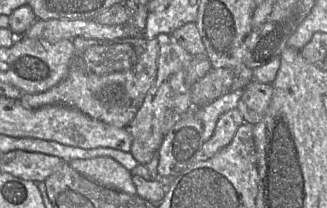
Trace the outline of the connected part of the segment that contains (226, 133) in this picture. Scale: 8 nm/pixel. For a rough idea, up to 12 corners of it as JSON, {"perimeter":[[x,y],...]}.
{"perimeter":[[238,108],[219,118],[195,163],[228,146],[243,123]]}

